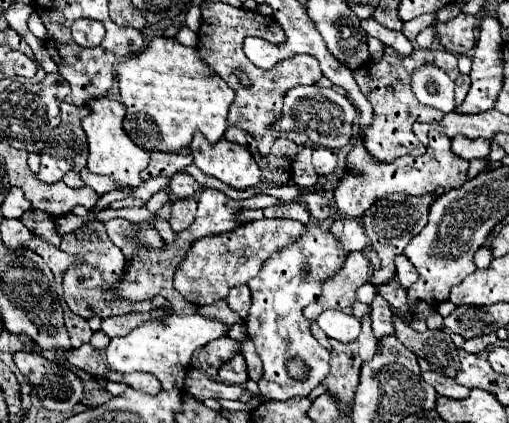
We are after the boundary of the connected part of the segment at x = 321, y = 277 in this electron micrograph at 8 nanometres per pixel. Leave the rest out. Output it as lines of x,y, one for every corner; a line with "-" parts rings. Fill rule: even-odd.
308,224
306,232
300,238
296,238
296,242
292,242
292,246
284,246
284,250
270,254
268,262
264,262
264,266
260,268
256,278
250,278
248,288
252,294
252,306
250,306
250,312
248,312
248,318
244,320
244,324
248,328
250,340
256,346
256,352
264,364
264,374
262,374
258,386
260,386
260,394
266,400
288,400
294,396
308,396
328,376
328,366
330,366
328,364
330,362
328,350
314,340
314,336
310,332
310,320
304,318
302,310
304,310
304,306
308,306
316,298
320,298
322,282
332,278
332,274
336,274
336,270
340,270
340,266
344,264
344,258
346,258
346,252
340,246
340,240
328,228
324,228
320,224
-
290,358
304,360
304,364
310,368
308,380
300,382
300,380
292,380
288,376
286,362

